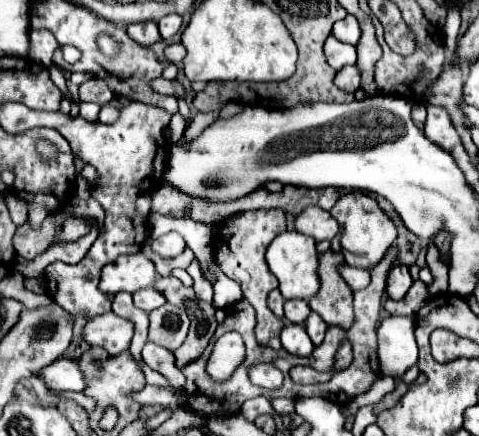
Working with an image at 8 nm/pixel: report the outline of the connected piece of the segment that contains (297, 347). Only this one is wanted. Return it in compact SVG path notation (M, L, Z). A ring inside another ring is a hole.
M286 322L280 332L280 340L282 340L282 348L286 348L290 354L296 354L296 356L308 356L314 350L314 344L304 324Z

